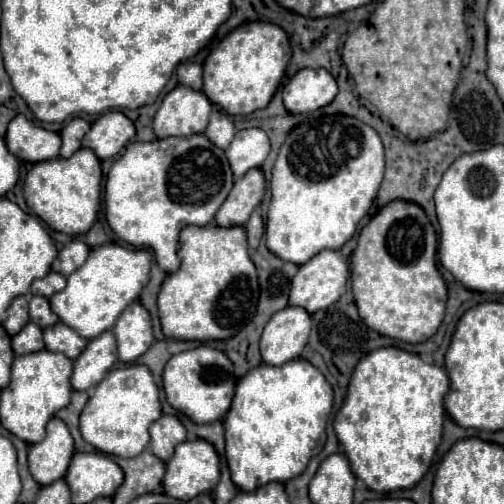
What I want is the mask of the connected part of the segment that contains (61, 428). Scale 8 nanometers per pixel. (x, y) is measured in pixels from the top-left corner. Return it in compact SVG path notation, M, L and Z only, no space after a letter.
M51 418L47 424L45 438L29 448L29 470L33 478L41 486L63 478L73 452L75 450L69 428L63 420Z

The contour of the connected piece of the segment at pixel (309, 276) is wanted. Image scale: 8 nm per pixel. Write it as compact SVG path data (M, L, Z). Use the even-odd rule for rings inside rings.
M323 250L317 256L313 256L307 264L299 266L299 272L291 282L289 304L305 308L309 314L323 310L341 298L341 294L347 288L347 278L349 278L349 268L343 254L339 250Z

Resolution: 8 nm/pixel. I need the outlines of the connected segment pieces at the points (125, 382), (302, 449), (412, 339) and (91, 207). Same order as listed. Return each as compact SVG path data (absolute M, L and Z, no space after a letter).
M147 366L117 368L103 378L81 412L81 434L97 450L121 458L141 454L149 444L149 426L161 418L159 388Z
M291 360L283 366L267 366L261 364L255 370L249 370L239 382L235 390L233 404L225 416L225 456L231 472L233 484L243 490L251 492L267 482L287 482L299 476L309 460L323 450L325 444L325 428L329 420L329 412L333 406L333 390L325 376L307 360Z
M395 200L383 206L369 220L369 224L359 234L357 248L351 254L351 288L359 316L363 318L363 322L367 322L367 326L371 326L371 330L379 332L381 336L403 340L409 344L425 342L437 332L445 316L447 288L437 270L435 254L437 254L437 234L421 206L413 202Z
M81 148L71 158L55 158L47 162L37 162L27 172L23 183L25 202L33 214L37 214L49 228L79 236L85 234L97 218L99 200L101 200L101 164L93 150Z

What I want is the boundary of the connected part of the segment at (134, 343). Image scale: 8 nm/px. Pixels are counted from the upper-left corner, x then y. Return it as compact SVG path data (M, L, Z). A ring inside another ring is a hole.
M133 302L119 316L119 320L113 328L113 334L117 338L119 360L121 362L135 362L153 344L153 330L151 330L149 312L139 302Z

